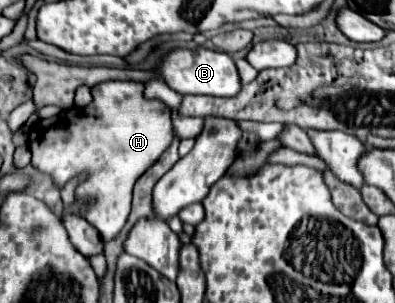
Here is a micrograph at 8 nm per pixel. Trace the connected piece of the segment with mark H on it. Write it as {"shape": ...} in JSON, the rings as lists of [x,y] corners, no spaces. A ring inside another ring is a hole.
{"shape":[[[104,81],[94,85],[92,89],[92,101],[86,107],[72,107],[62,110],[58,116],[61,119],[57,125],[50,125],[48,129],[39,132],[38,141],[30,141],[31,165],[44,175],[52,177],[52,183],[62,189],[70,179],[74,179],[80,173],[86,173],[86,179],[78,183],[76,187],[76,205],[80,215],[92,223],[102,241],[114,239],[118,231],[124,227],[126,217],[130,213],[130,201],[132,201],[132,187],[138,181],[138,177],[152,167],[162,153],[170,147],[174,131],[170,123],[170,107],[162,103],[160,99],[148,99],[144,97],[144,83],[138,81]]]}

